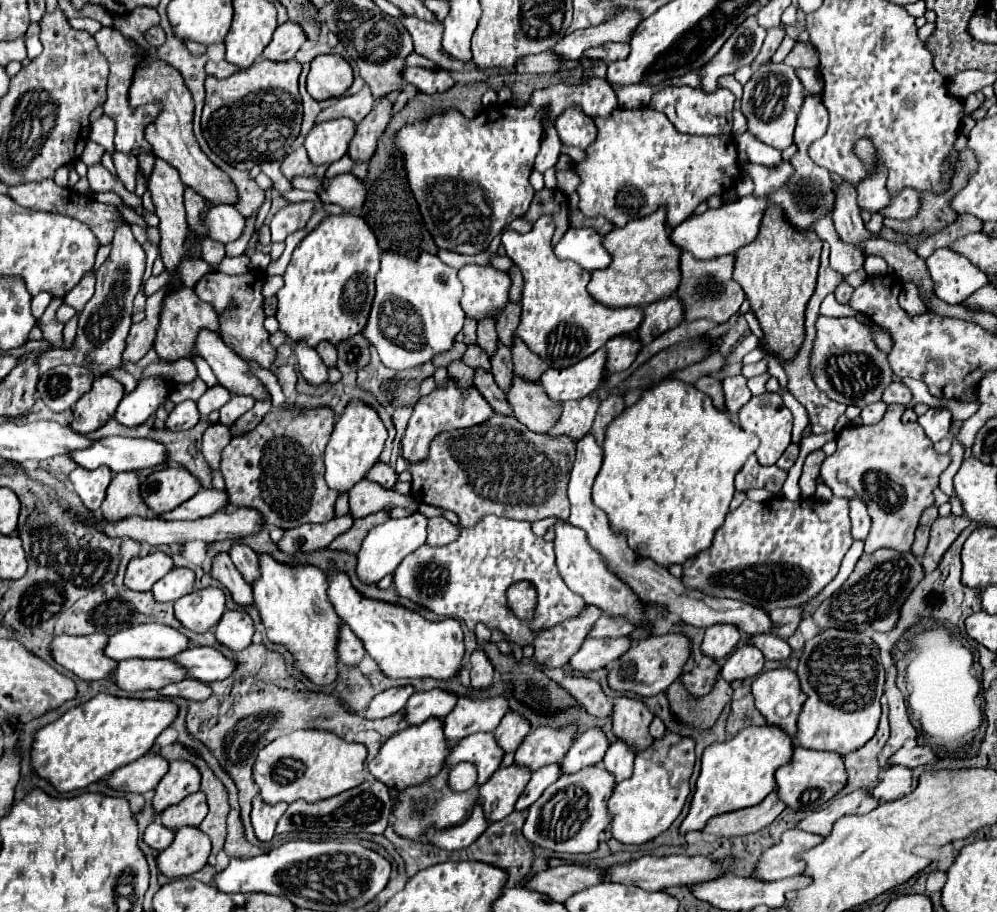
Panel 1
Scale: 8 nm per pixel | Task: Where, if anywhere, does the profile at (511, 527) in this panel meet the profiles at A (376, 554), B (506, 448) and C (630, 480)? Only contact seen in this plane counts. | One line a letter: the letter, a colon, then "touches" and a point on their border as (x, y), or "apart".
A: touches (407, 555)
B: touches (496, 515)
C: apart

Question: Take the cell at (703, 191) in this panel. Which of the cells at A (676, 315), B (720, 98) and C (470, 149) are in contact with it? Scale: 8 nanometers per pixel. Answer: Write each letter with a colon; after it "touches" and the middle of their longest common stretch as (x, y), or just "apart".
A: apart
B: touches (684, 131)
C: touches (606, 115)

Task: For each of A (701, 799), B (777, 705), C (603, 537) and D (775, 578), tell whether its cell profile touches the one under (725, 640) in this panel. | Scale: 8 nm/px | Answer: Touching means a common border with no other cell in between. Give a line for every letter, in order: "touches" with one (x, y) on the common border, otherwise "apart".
A: apart
B: apart
C: touches (725, 623)
D: apart

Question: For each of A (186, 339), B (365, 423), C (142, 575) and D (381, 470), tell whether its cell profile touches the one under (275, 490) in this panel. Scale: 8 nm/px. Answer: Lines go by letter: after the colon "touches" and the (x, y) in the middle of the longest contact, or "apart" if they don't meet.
A: apart
B: touches (323, 462)
C: apart
D: apart

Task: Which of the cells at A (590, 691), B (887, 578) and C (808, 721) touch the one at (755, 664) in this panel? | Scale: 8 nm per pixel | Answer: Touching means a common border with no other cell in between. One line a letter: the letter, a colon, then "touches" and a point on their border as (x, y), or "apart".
A: apart
B: apart
C: apart

